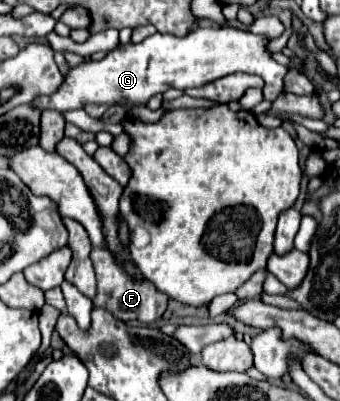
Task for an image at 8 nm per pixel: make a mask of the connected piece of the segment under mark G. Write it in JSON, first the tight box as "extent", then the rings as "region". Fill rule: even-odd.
{"extent":[33,28,285,122],"region":[[[195,28],[185,38],[173,34],[155,32],[143,42],[127,42],[109,52],[103,60],[93,62],[85,60],[75,68],[69,68],[63,84],[55,94],[37,96],[33,108],[41,112],[46,109],[62,114],[74,109],[84,109],[87,104],[101,106],[119,106],[125,102],[134,104],[129,116],[141,122],[157,122],[165,109],[152,111],[147,102],[155,94],[163,94],[167,88],[197,88],[205,86],[217,78],[223,78],[231,72],[257,74],[265,80],[263,94],[265,100],[275,100],[283,92],[283,74],[285,68],[271,58],[267,52],[267,38],[235,28]]]}

